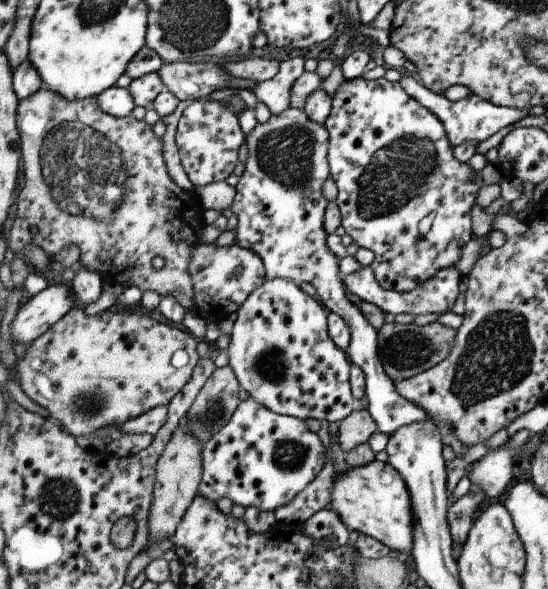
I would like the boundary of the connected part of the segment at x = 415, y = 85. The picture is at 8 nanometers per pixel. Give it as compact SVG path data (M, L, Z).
M408 70L403 71L399 81L403 90L409 96L412 96L419 104L422 104L429 112L432 112L443 122L452 147L459 146L459 144L463 144L467 140L483 142L483 140L487 140L487 138L491 138L493 134L499 132L501 128L515 124L529 114L528 110L517 110L511 107L500 107L491 104L491 102L487 102L473 93L457 101L449 100L445 96L425 88L425 85L420 83L416 75L411 74Z

